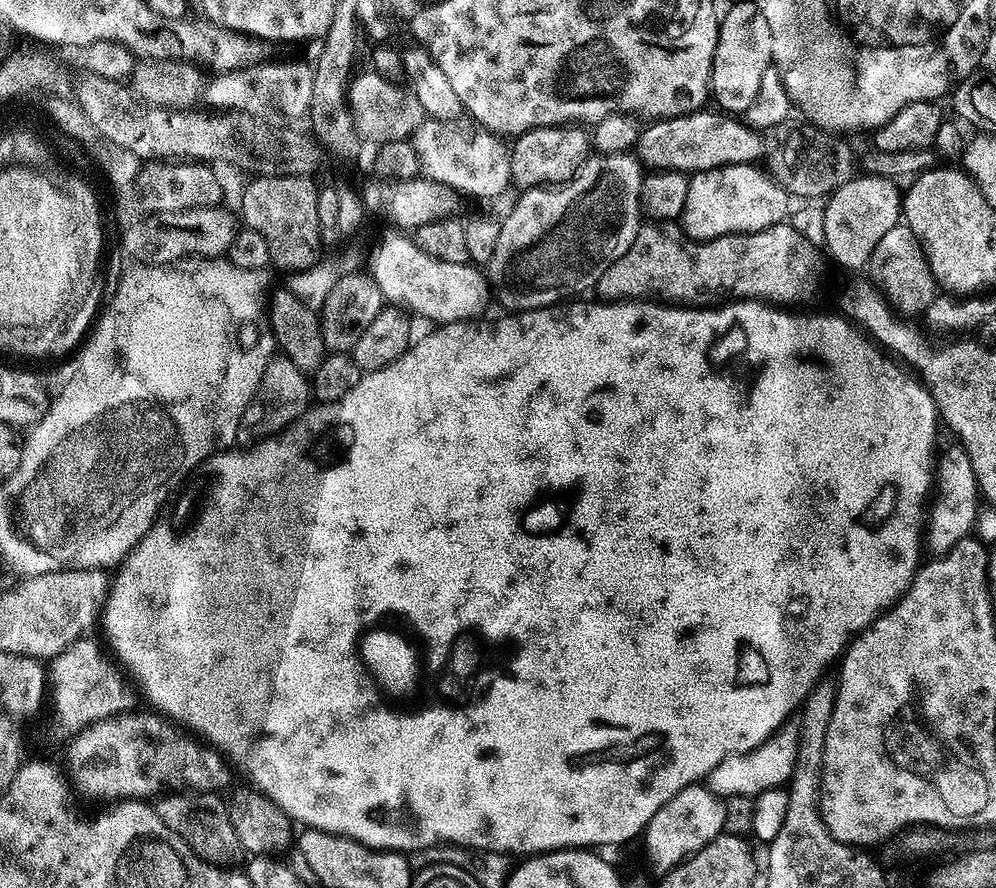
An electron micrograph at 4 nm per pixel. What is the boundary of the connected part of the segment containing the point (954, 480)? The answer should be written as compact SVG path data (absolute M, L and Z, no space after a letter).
M959 446L948 448L934 464L934 495L926 508L926 531L922 540L933 557L944 556L958 542L969 539L980 510L979 488L970 458Z

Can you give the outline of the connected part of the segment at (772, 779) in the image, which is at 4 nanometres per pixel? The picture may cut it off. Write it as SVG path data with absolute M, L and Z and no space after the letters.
M788 719L766 742L749 752L740 752L722 761L706 777L706 787L721 798L730 796L751 796L755 798L762 790L779 788L792 779L792 771L798 758L798 734L800 725L795 719Z

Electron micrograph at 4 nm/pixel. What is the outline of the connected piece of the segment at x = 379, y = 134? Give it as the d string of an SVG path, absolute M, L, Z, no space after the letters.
M367 70L361 76L353 75L350 80L350 91L347 93L347 101L351 107L353 122L359 132L360 139L372 146L379 146L390 142L391 140L408 140L415 132L419 124L424 123L426 115L422 105L416 100L416 97L406 87L399 88L401 85L394 80L387 80L375 70Z

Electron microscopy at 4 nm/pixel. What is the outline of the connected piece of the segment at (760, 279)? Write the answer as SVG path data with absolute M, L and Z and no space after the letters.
M648 222L638 230L630 250L602 274L594 292L604 302L651 298L690 308L733 300L756 300L773 306L804 304L824 276L825 257L822 252L820 257L820 252L790 222L703 242L689 240L679 223Z

